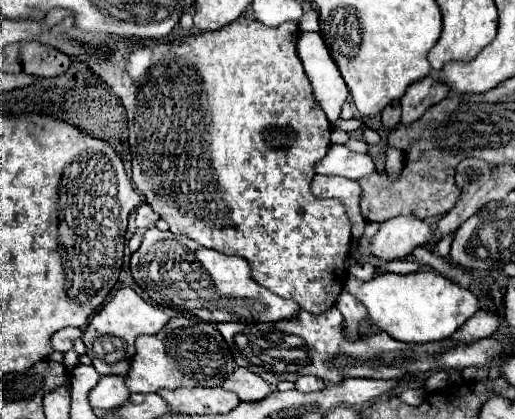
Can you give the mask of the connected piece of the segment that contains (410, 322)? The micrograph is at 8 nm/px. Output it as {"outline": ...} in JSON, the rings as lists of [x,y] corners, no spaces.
{"outline":[[[434,272],[416,274],[380,274],[368,282],[348,276],[344,290],[356,296],[368,310],[368,318],[382,332],[400,342],[438,342],[450,338],[476,310],[478,300],[470,290],[446,280]]]}

